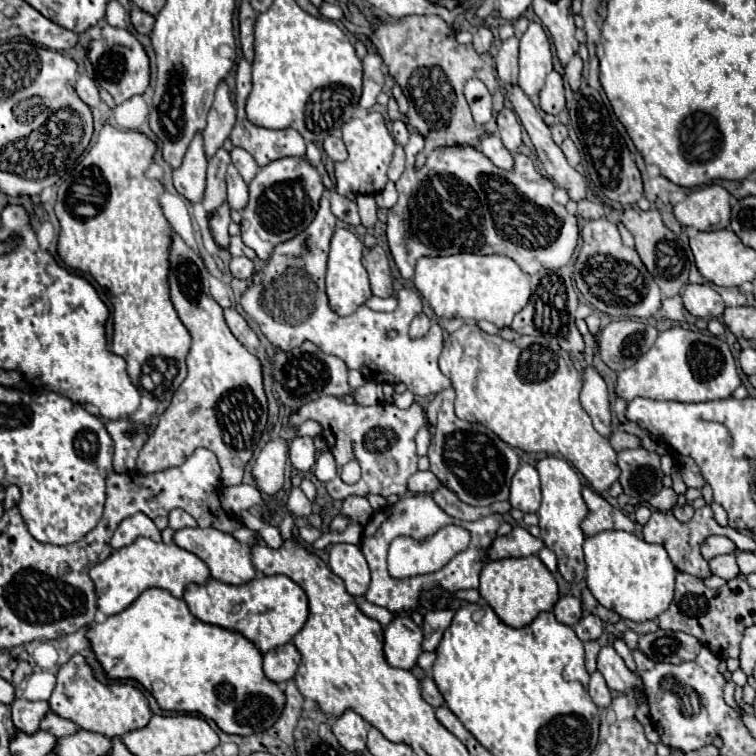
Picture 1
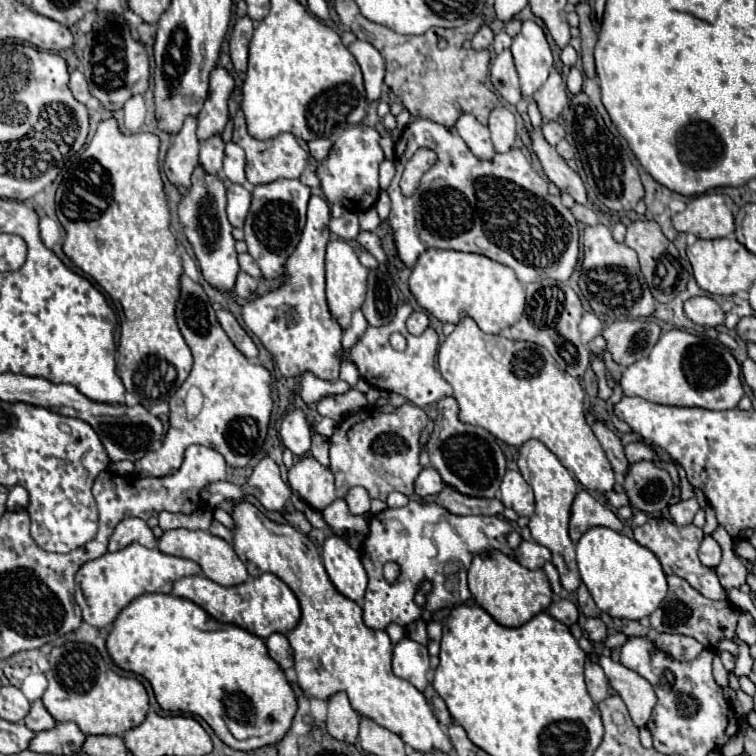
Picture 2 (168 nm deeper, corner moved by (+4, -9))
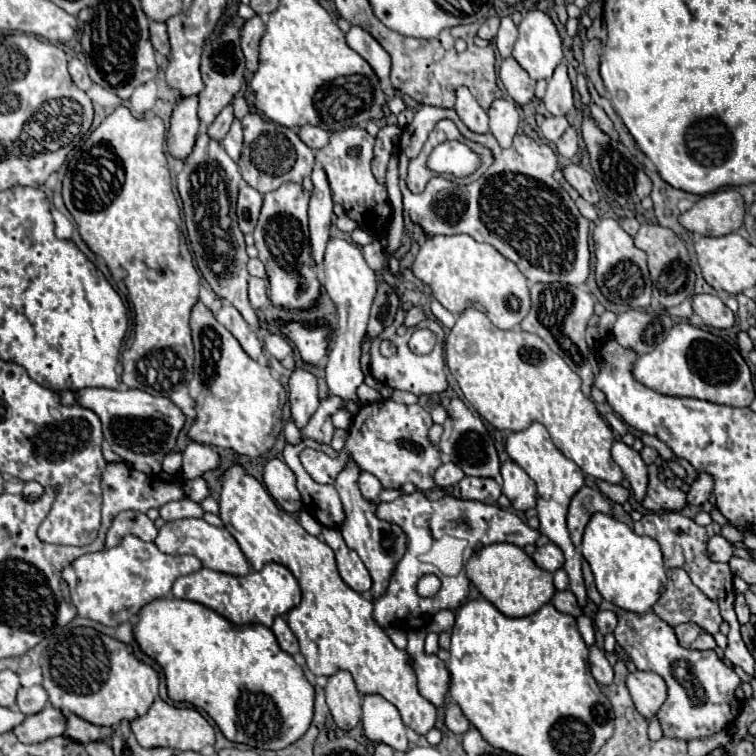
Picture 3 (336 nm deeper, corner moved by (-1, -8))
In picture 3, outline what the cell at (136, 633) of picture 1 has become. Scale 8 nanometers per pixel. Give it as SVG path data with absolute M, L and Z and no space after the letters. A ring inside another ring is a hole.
M156 599L148 603L134 625L134 637L146 655L162 665L172 701L186 701L204 709L226 739L258 749L284 749L298 741L314 717L314 687L302 667L280 649L266 625L236 627L212 609L188 599Z

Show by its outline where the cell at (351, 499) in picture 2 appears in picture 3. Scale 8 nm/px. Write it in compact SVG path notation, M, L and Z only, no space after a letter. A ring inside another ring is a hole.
M360 473L360 479L358 479L358 485L360 485L360 491L362 495L368 499L368 501L376 501L380 491L382 491L382 483L372 475L372 473Z

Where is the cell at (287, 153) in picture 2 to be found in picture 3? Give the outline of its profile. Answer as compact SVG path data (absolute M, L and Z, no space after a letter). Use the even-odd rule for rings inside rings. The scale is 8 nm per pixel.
M252 111L242 119L244 125L244 147L240 153L240 173L242 179L260 193L270 193L278 189L286 181L302 183L304 177L312 173L314 167L314 151L302 143L294 129L278 125L266 119L262 113Z

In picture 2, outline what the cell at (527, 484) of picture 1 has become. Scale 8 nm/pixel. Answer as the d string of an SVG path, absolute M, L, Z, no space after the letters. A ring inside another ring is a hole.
M507 470L503 484L501 484L501 502L505 508L513 508L519 516L531 516L535 498L533 488L525 482L521 472Z

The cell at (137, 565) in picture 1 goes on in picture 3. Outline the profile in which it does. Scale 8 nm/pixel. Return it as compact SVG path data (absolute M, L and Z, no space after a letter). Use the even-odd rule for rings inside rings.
M126 535L122 543L112 549L86 553L74 559L66 569L62 569L62 579L68 583L70 601L80 617L116 627L134 619L150 601L166 597L176 577L190 575L200 567L202 563L194 555L166 555L154 543Z

